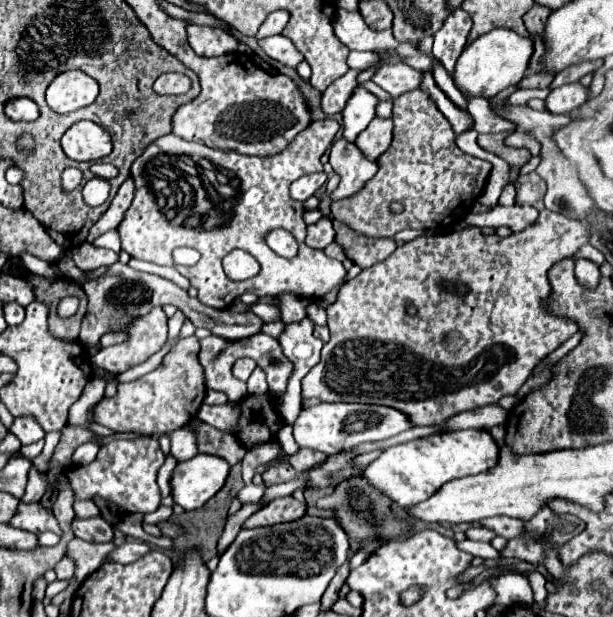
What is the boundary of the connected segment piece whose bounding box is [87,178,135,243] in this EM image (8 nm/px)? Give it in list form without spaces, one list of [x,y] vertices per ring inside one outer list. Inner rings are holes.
[[[127,178],[127,180],[121,184],[121,188],[119,188],[117,196],[113,198],[113,202],[109,204],[107,212],[105,212],[105,214],[103,214],[103,216],[101,216],[101,218],[93,224],[93,226],[91,226],[89,236],[87,236],[88,242],[93,243],[98,236],[116,229],[117,226],[121,224],[121,220],[123,220],[123,216],[125,216],[127,208],[131,206],[133,192],[135,192],[133,180],[131,180],[131,178]]]

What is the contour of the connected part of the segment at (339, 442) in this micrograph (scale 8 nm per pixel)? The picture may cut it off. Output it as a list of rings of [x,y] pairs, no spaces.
[[[317,404],[303,408],[299,418],[293,424],[295,440],[301,448],[313,448],[325,452],[327,456],[349,450],[361,442],[377,442],[391,438],[403,430],[409,430],[411,424],[403,412],[385,406],[369,406],[369,404]]]

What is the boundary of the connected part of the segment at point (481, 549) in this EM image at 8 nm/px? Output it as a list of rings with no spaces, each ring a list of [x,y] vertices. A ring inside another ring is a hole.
[[[463,540],[457,542],[457,548],[471,554],[471,556],[479,556],[483,560],[487,558],[499,558],[499,552],[489,544],[489,542],[473,542],[473,540]]]

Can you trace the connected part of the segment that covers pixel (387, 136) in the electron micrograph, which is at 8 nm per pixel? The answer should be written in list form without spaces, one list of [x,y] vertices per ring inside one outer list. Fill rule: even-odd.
[[[375,116],[369,126],[357,136],[355,144],[361,148],[361,152],[365,152],[365,156],[369,156],[369,160],[377,160],[381,156],[381,152],[385,152],[391,144],[391,134],[393,132],[393,122],[391,118],[379,118]]]

